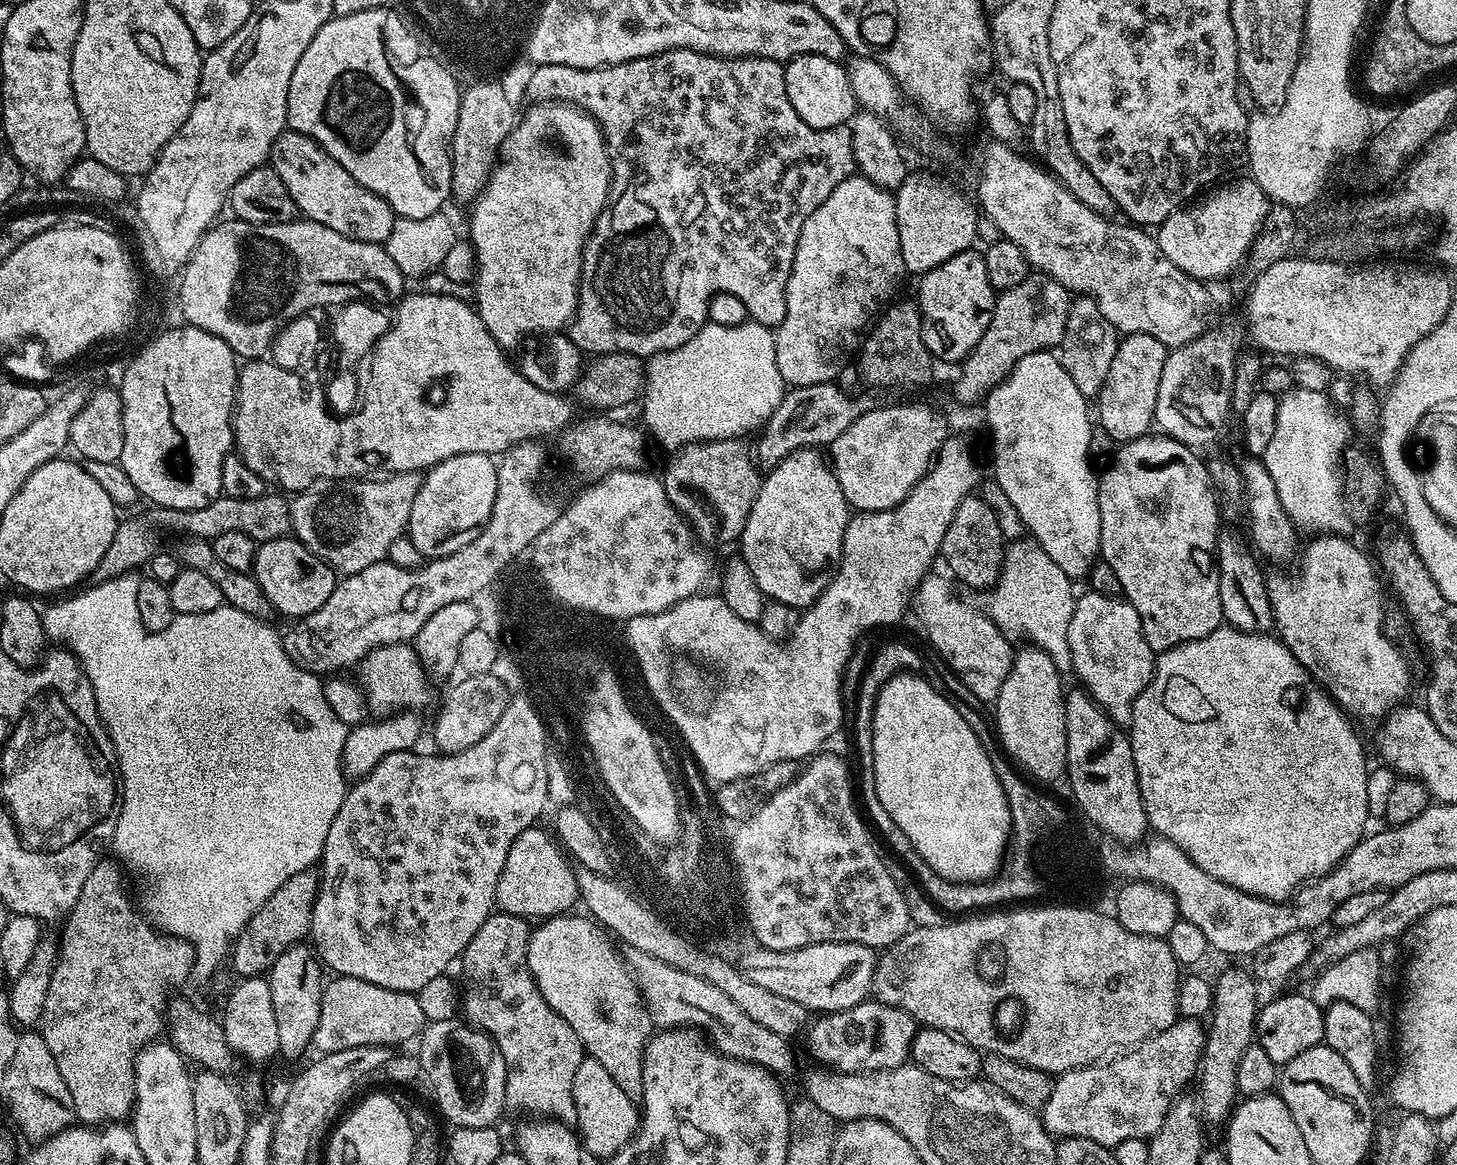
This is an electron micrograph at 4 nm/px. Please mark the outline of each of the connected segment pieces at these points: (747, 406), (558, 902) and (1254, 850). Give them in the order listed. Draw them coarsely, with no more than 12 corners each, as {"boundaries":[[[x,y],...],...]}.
{"boundaries":[[[708,322],[646,364],[667,450],[744,438],[782,402],[764,324]],[[540,826],[522,830],[496,908],[525,918],[577,903],[575,867]],[[1275,635],[1159,653],[1149,829],[1283,902],[1370,820],[1355,723]]]}

